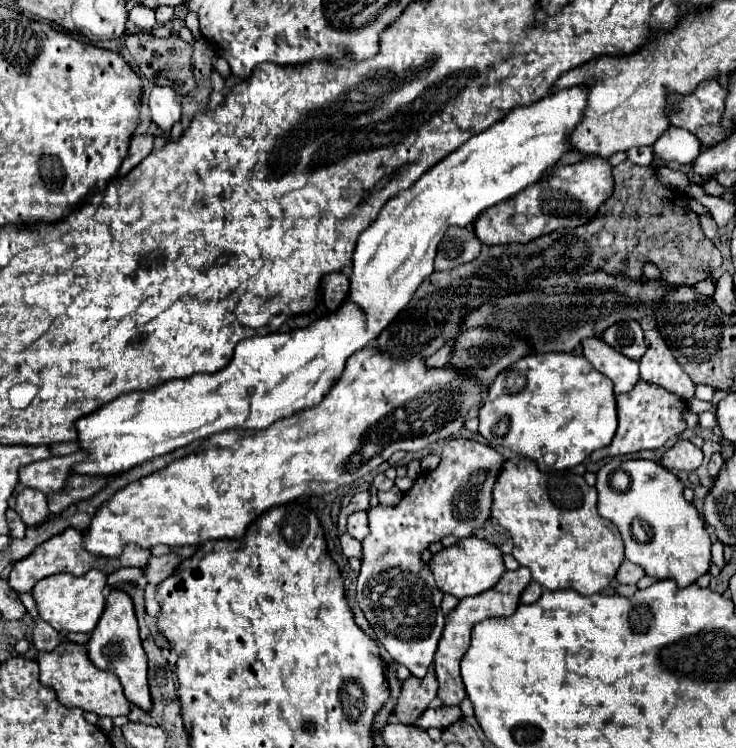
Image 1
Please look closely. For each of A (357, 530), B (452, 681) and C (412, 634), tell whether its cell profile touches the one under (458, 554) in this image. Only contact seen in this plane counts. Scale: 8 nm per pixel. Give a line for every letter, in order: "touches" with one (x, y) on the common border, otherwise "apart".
A: apart
B: touches (486, 590)
C: touches (434, 579)

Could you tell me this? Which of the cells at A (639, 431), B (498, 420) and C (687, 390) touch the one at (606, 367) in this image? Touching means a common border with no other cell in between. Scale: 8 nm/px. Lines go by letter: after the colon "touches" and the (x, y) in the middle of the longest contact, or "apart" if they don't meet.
A: touches (628, 391)
B: touches (601, 373)
C: touches (639, 370)

